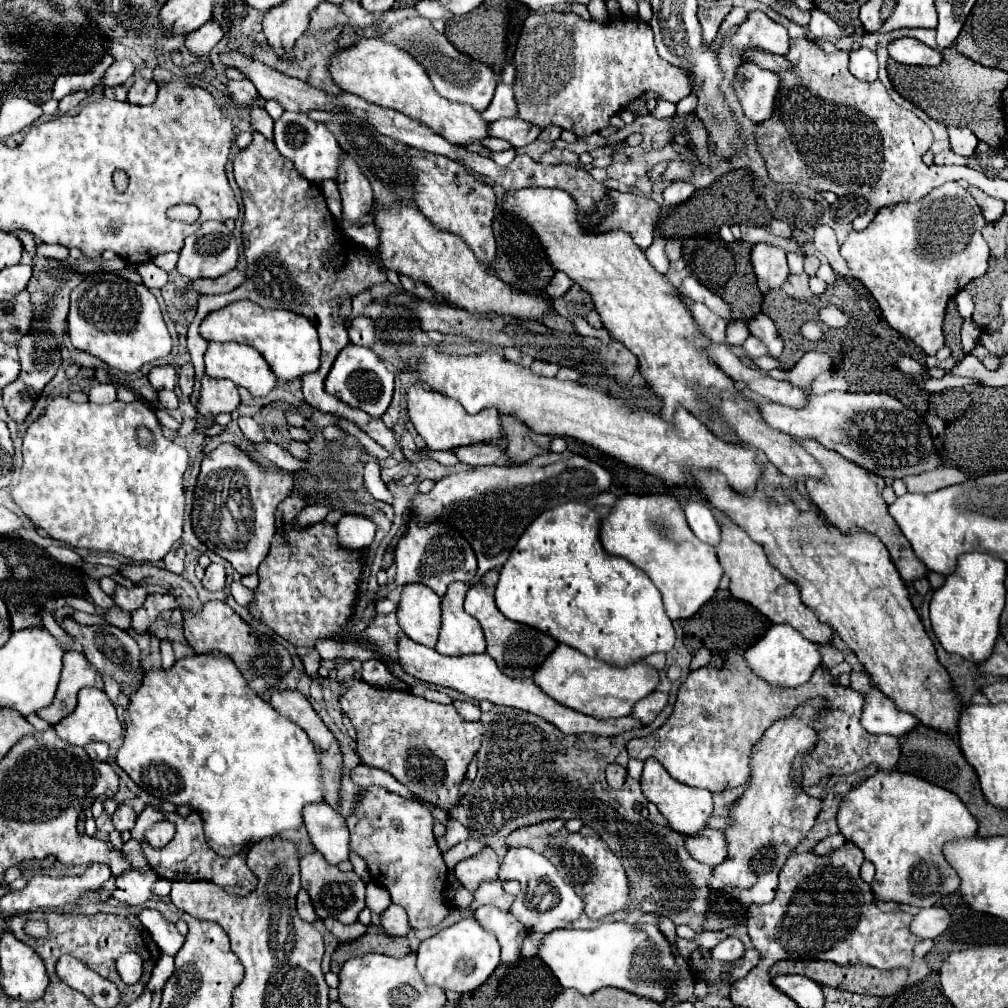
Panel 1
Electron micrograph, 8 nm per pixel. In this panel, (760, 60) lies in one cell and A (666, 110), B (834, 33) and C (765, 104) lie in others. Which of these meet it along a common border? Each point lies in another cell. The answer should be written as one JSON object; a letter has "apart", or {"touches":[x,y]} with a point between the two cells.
{"A":"apart","B":"apart","C":{"touches":[762,67]}}

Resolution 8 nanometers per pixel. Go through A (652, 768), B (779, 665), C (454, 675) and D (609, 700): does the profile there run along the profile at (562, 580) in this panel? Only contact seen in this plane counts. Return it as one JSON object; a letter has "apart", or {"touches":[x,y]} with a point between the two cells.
{"A":"apart","B":"apart","C":"apart","D":{"touches":[598,657]}}

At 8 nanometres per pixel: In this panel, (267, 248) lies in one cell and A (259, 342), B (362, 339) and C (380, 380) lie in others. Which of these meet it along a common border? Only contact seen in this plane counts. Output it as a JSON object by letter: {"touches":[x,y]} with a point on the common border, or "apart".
{"A":{"touches":[295,313]},"B":{"touches":[347,333]},"C":{"touches":[335,395]}}

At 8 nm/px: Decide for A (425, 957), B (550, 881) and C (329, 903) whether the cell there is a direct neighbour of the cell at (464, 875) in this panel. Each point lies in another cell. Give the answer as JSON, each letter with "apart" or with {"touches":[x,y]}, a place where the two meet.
{"A":"apart","B":{"touches":[499,870]},"C":"apart"}

